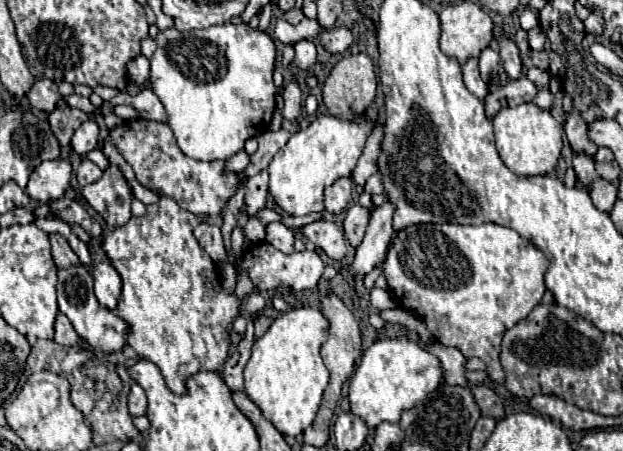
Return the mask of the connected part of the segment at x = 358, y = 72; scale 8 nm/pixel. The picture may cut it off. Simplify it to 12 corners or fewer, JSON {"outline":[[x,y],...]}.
{"outline":[[366,54],[344,56],[322,98],[330,114],[352,118],[376,96]]}

